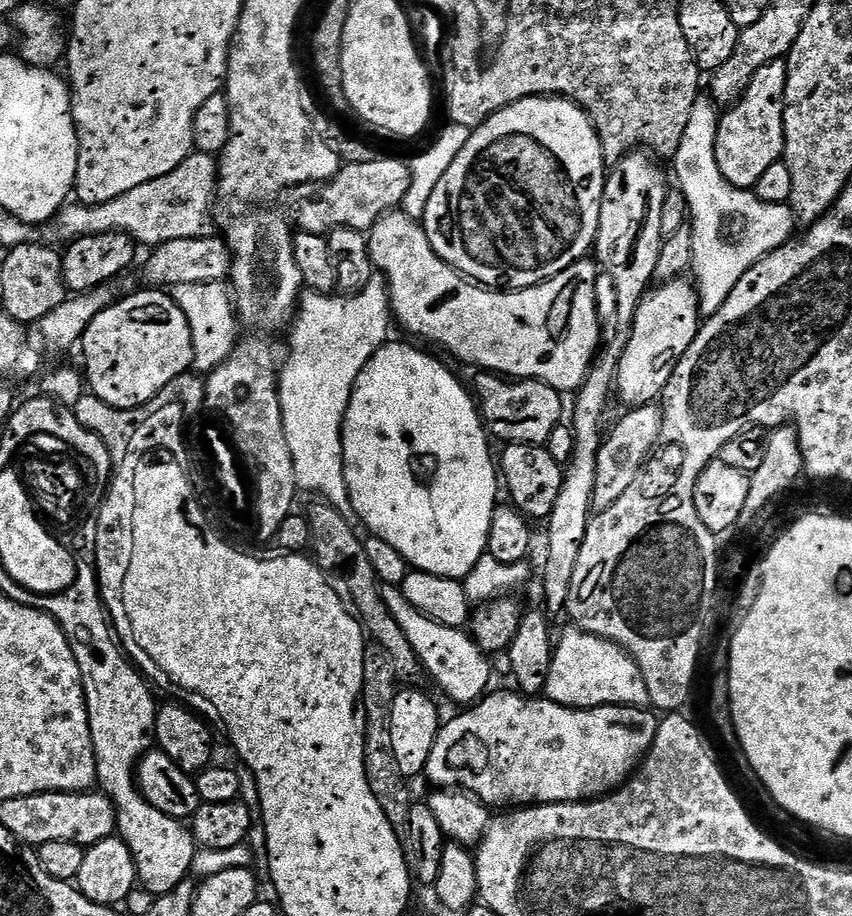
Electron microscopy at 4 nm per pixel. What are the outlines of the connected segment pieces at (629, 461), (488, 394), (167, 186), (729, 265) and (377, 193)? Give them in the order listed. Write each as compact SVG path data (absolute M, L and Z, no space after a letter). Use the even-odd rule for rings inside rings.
M655 403L625 411L625 416L612 428L612 433L600 441L596 469L594 470L593 513L605 512L632 488L633 482L644 469L644 462L652 455L660 439L661 409Z
M480 374L474 387L478 411L487 431L500 442L509 444L547 445L556 432L560 419L565 419L565 397L541 380L505 378L499 374Z
M193 151L170 174L162 174L162 178L154 178L150 182L142 182L142 186L134 186L126 194L114 198L105 204L69 203L58 212L58 221L69 232L69 237L97 236L103 232L123 232L137 245L155 246L174 242L178 238L200 238L209 235L212 224L212 203L218 200L218 164L207 152Z
M698 98L690 110L686 134L682 134L682 142L674 157L674 180L680 183L678 190L688 203L694 238L690 272L696 285L700 314L704 318L713 316L720 309L746 270L793 239L795 232L792 231L798 228L796 215L788 204L767 204L756 196L755 191L735 188L722 178L718 158L714 158L717 123L717 105L711 99Z
M377 158L374 162L344 164L333 180L324 181L319 188L314 184L299 184L297 188L288 189L282 196L283 211L297 229L319 236L334 228L367 233L387 212L397 211L401 207L410 182L411 170L404 160ZM316 192L320 193L316 196Z

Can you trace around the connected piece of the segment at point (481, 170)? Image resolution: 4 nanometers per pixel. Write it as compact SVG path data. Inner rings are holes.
M528 96L524 100L514 102L502 110L498 110L485 124L471 129L471 136L461 153L450 163L450 168L443 174L442 180L433 188L433 194L426 204L422 219L424 233L428 235L430 246L439 254L450 267L456 269L461 276L489 290L519 290L532 288L543 280L553 280L562 270L571 264L585 259L593 251L598 234L600 207L606 179L606 161L600 145L600 135L596 132L592 120L584 109L573 104L567 98L558 96Z

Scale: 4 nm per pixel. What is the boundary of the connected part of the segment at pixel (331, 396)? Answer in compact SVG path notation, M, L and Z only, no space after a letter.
M374 278L364 287L364 291L355 294L325 294L322 292L313 292L311 290L305 291L301 295L298 305L298 311L295 313L294 319L290 324L290 333L292 337L289 338L288 344L292 347L292 353L288 356L288 361L283 361L282 367L279 369L280 373L280 409L282 410L282 422L286 430L286 446L290 446L290 458L294 462L294 474L296 475L296 487L308 492L317 492L319 499L323 503L334 506L334 510L338 510L338 514L342 514L342 518L346 518L346 522L350 522L350 526L354 530L354 534L359 540L364 540L370 534L368 527L360 522L358 514L354 510L354 506L350 502L350 490L346 486L346 474L344 473L344 451L342 450L342 430L344 429L344 415L348 409L348 403L352 397L352 391L356 385L358 374L362 374L362 370L366 366L366 362L370 362L370 358L375 354L384 343L385 337L380 336L360 336L360 324L356 319L359 318L359 308L384 308L389 307L390 301L388 298L388 289L385 281L380 278Z

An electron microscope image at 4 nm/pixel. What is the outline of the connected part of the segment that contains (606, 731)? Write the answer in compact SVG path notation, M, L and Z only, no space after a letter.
M489 691L479 702L471 705L461 716L456 716L453 720L445 719L440 726L440 733L434 742L434 750L430 750L430 758L426 762L423 775L428 776L428 780L437 789L451 788L461 792L469 792L472 796L477 796L483 804L487 804L496 810L512 810L517 806L535 806L537 804L570 804L573 802L597 799L607 796L610 792L615 792L621 784L625 783L640 767L646 753L652 748L652 743L656 737L657 717L652 717L651 711L643 707L616 707L606 705L601 708L567 708L547 698L529 698L519 691L495 692Z

